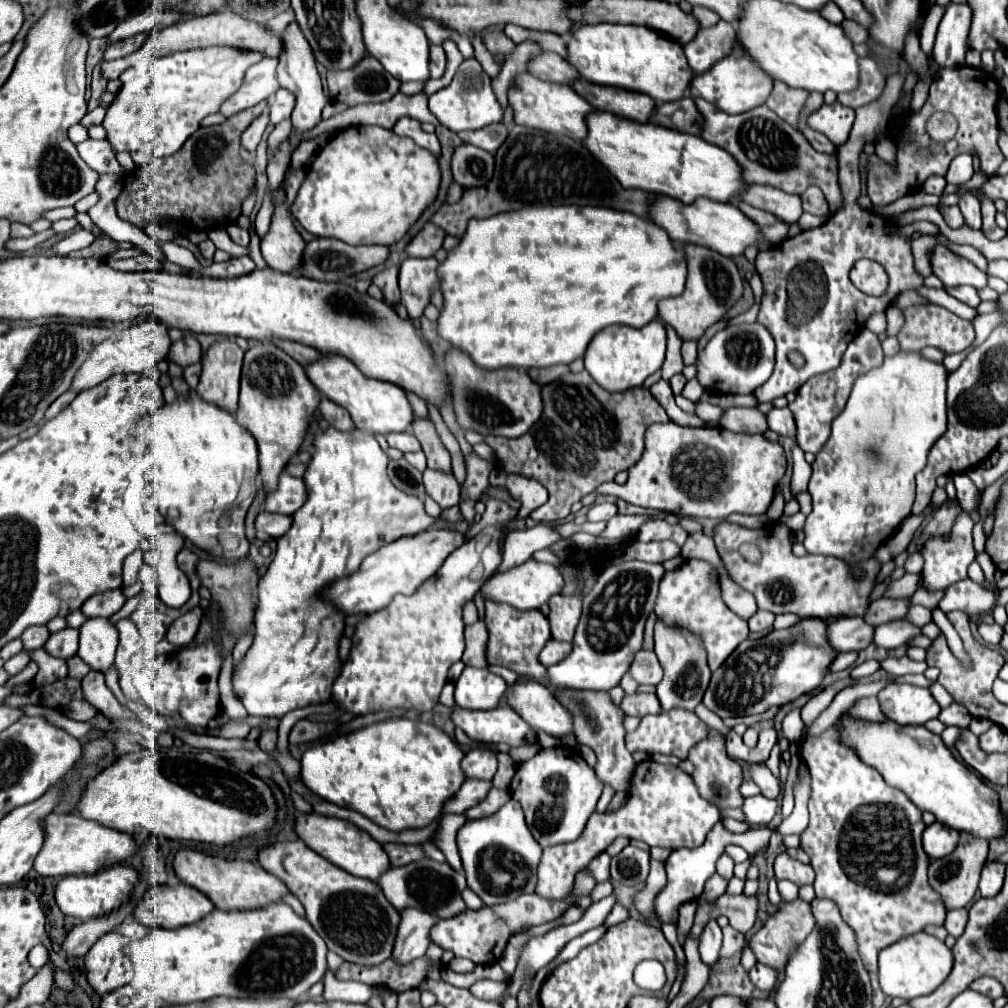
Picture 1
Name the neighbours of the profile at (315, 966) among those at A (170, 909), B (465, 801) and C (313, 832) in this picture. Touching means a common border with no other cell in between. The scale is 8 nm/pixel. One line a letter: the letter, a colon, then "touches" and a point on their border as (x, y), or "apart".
A: touches (185, 924)
B: apart
C: apart

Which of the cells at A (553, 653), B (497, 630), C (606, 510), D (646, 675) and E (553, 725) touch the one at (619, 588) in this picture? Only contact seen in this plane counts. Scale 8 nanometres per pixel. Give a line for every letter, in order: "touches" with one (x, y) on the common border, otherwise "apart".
A: touches (563, 658)
B: touches (541, 677)
C: apart
D: touches (632, 659)
E: touches (544, 685)

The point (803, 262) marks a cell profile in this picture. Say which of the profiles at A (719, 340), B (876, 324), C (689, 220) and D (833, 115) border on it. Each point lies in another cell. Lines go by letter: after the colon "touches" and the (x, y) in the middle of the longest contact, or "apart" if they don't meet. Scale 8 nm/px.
A: touches (774, 353)
B: touches (870, 313)
C: touches (767, 250)
D: touches (850, 131)

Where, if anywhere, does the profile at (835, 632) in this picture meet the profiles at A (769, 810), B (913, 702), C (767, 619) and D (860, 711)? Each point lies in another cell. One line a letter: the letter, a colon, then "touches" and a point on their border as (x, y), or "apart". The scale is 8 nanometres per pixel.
A: apart
B: apart
C: apart
D: apart

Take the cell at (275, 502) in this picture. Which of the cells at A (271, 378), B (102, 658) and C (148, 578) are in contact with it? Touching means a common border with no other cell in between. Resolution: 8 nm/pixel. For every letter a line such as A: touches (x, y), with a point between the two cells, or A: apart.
A: touches (277, 483)
B: apart
C: apart

